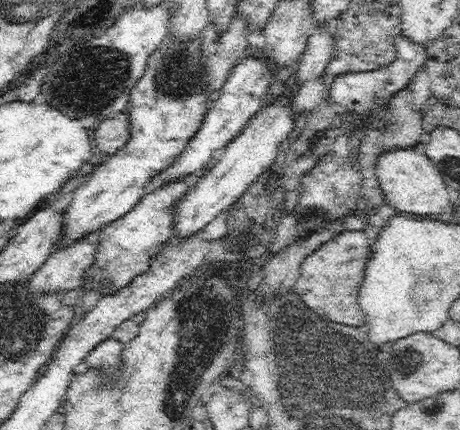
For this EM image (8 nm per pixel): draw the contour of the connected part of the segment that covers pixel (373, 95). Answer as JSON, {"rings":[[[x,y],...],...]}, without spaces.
{"rings":[[[397,34],[394,41],[396,57],[386,67],[365,72],[346,72],[334,78],[330,88],[330,97],[342,111],[349,113],[350,120],[358,118],[358,115],[365,114],[365,112],[371,113],[377,109],[385,108],[391,102],[393,94],[403,90],[403,88],[408,88],[411,78],[427,62],[427,53],[423,44],[417,44],[403,34]]]}

